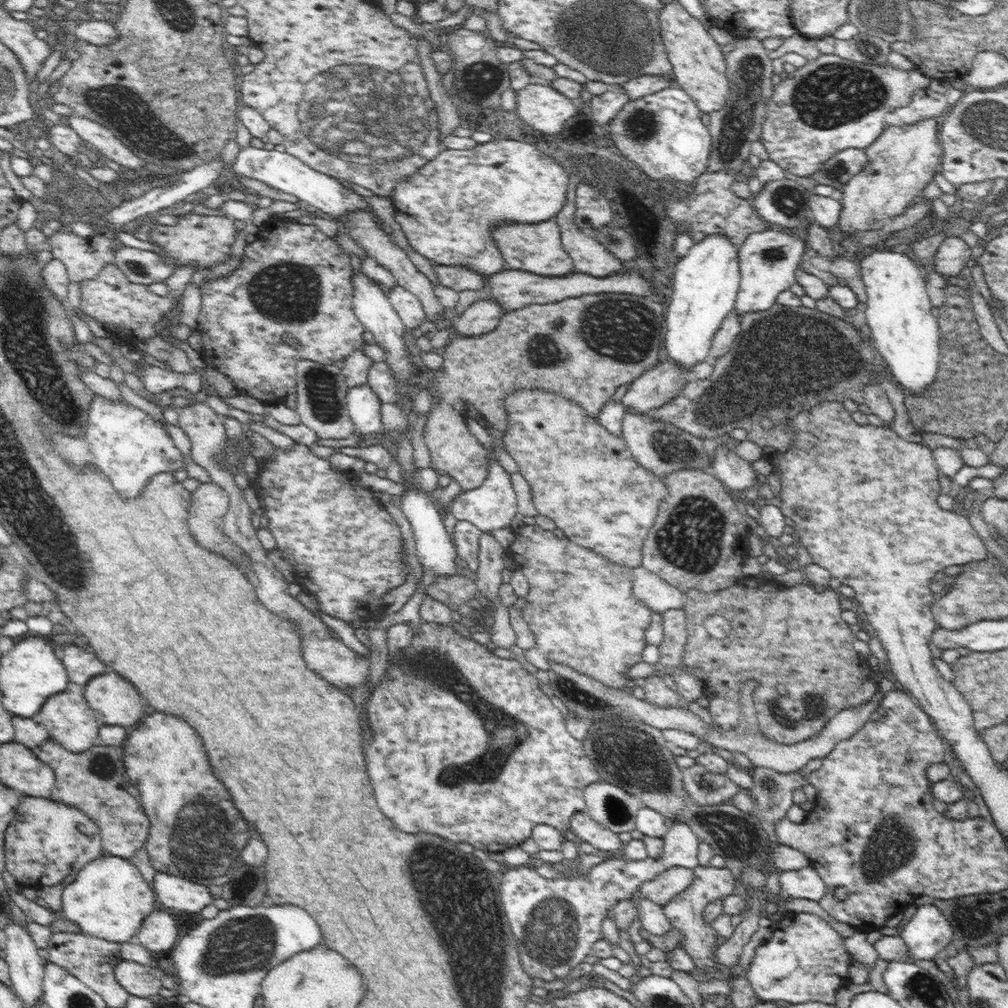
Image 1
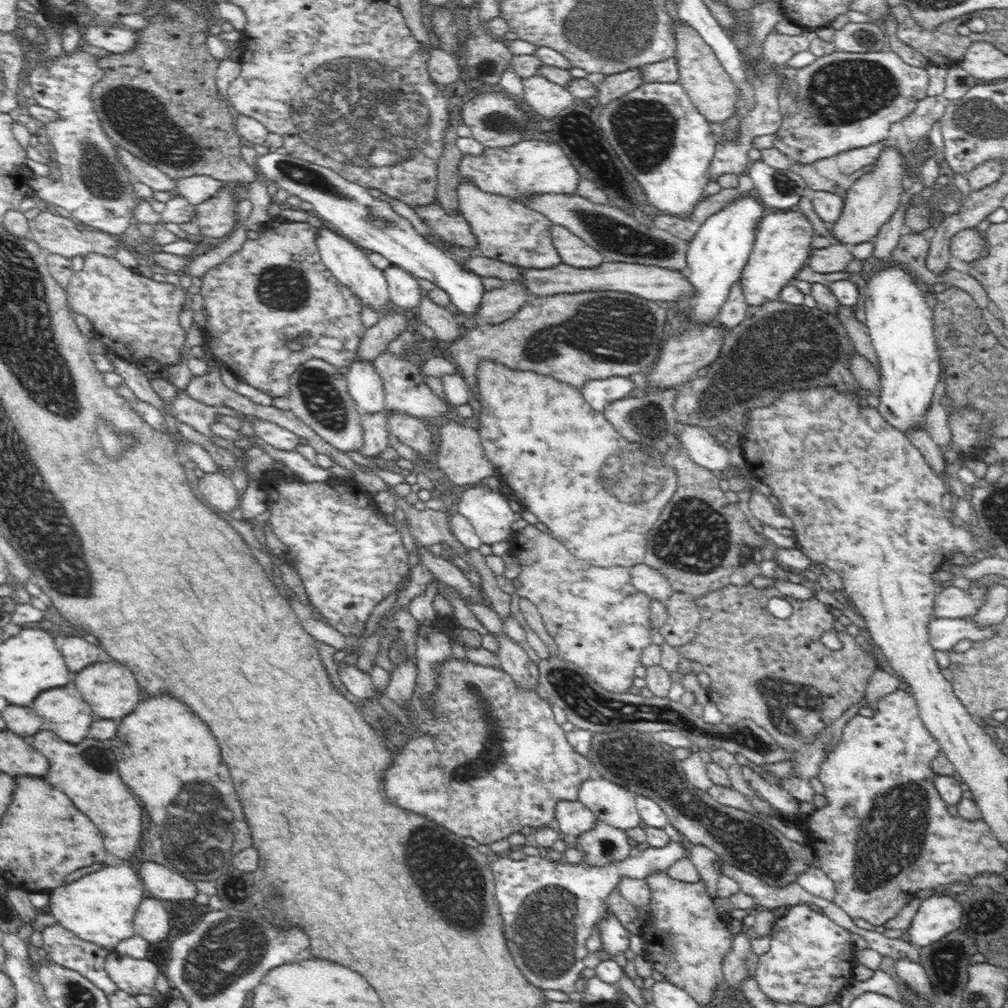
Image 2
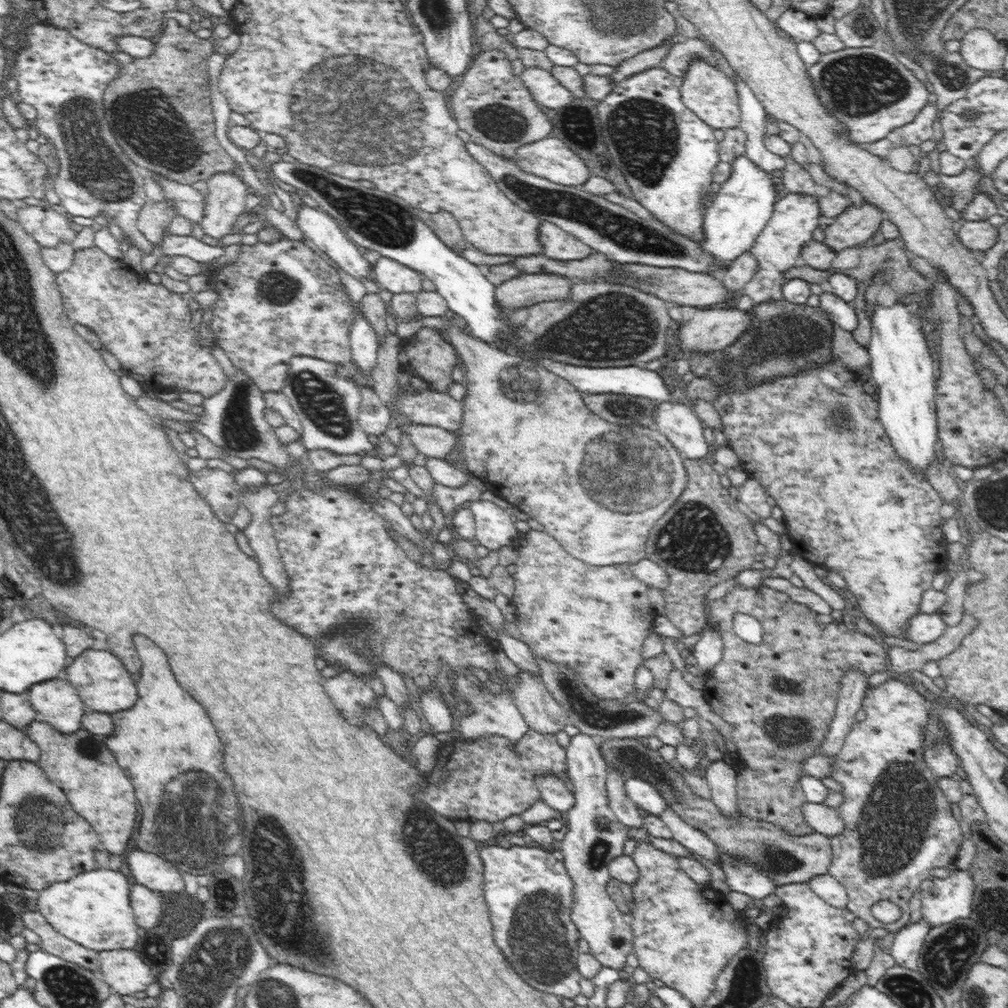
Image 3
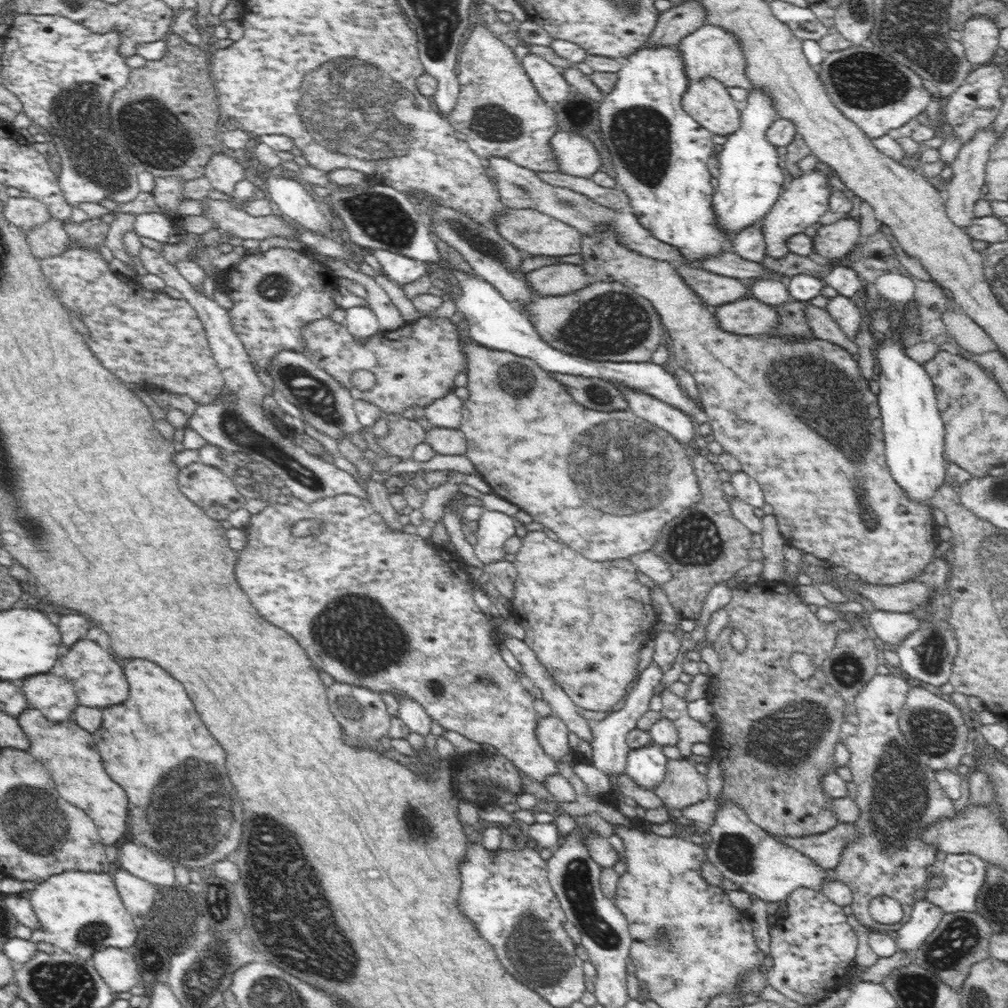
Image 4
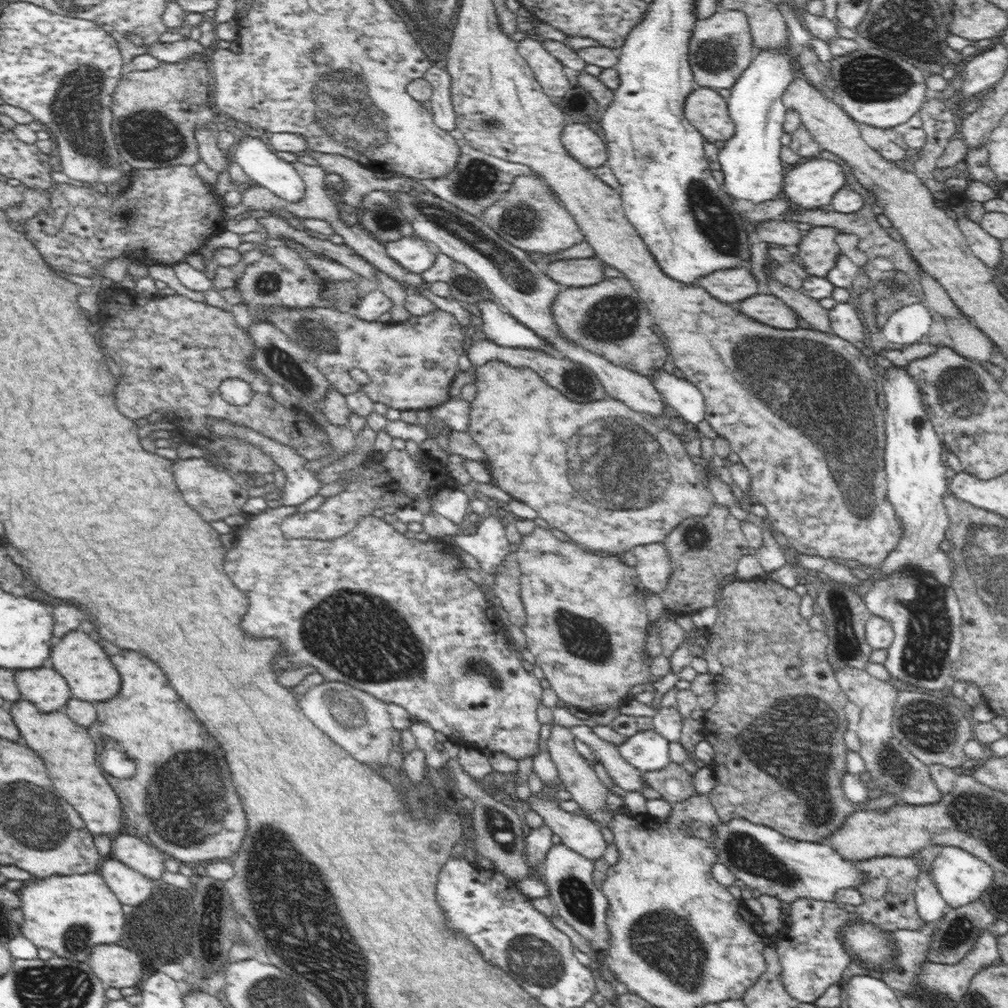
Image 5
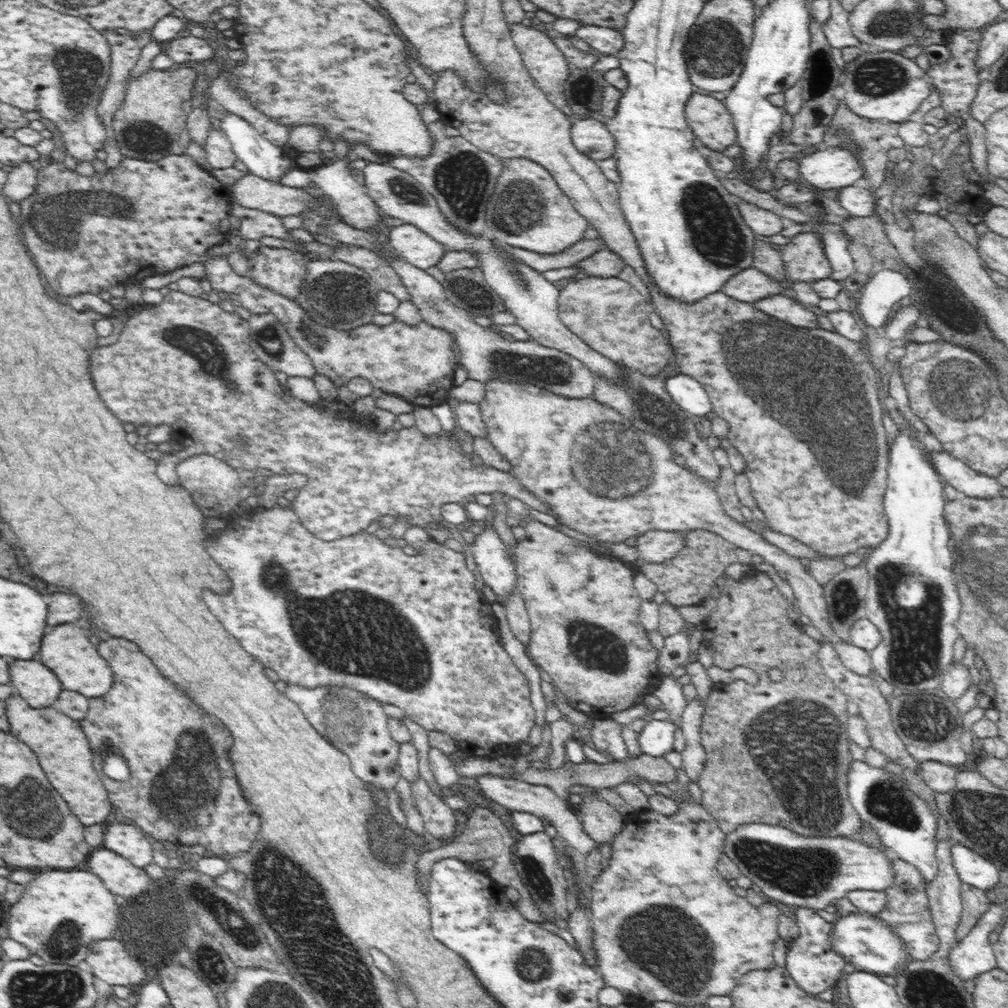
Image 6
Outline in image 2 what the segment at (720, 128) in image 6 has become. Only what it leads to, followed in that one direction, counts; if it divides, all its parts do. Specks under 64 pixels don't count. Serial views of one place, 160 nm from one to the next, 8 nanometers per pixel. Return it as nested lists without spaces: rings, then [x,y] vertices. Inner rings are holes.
[[[673,22],[674,38],[676,42],[676,66],[679,78],[677,80],[686,94],[690,97],[692,104],[701,112],[709,122],[722,123],[734,116],[738,106],[739,94],[730,75],[724,70],[721,62],[717,59],[711,46],[700,36],[700,33],[686,22]]]

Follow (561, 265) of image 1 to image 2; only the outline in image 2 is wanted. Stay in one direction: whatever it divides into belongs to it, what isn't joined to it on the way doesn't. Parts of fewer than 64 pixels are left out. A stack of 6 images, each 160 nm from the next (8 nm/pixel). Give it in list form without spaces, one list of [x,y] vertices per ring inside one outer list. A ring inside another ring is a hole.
[[[459,178],[457,199],[457,210],[466,218],[472,234],[478,239],[481,256],[500,260],[523,270],[548,269],[562,264],[562,259],[553,244],[553,224],[544,215],[510,197],[482,191],[470,179],[462,181]]]

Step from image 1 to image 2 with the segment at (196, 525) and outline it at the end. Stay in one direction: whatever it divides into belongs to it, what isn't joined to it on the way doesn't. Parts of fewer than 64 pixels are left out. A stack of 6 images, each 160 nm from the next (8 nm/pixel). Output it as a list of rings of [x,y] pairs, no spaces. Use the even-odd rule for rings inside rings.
[[[216,471],[206,473],[198,479],[197,488],[202,501],[213,510],[220,510],[224,514],[231,514],[238,508],[239,493],[228,475]]]

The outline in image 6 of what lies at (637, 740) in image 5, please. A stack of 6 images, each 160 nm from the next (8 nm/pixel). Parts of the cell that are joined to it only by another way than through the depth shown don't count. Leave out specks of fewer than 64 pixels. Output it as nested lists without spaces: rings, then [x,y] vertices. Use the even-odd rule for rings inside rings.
[[[652,720],[637,734],[642,754],[662,758],[674,750],[675,732],[679,726],[668,720]]]

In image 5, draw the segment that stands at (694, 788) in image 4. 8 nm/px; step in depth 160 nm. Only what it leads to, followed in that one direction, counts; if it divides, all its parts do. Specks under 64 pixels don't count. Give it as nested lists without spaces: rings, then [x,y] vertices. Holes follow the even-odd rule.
[[[672,761],[666,768],[645,772],[643,776],[648,786],[654,788],[661,798],[667,801],[687,799],[696,794],[691,775],[680,764]]]

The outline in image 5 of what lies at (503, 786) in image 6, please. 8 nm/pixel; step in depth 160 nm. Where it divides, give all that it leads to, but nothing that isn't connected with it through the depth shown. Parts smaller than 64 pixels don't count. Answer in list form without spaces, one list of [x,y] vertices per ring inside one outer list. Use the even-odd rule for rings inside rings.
[[[543,785],[540,793],[532,793],[526,798],[519,798],[519,802],[525,801],[531,810],[534,810],[536,814],[539,814],[543,818],[543,822],[550,827],[552,833],[560,837],[560,840],[562,841],[561,844],[564,844],[568,849],[574,850],[574,852],[578,852],[578,854],[581,854],[592,861],[602,857],[609,845],[606,842],[603,828],[594,821],[588,819],[588,817],[582,817],[582,815],[563,810],[560,807],[560,803],[558,803],[559,801],[556,799],[556,793],[554,787]]]

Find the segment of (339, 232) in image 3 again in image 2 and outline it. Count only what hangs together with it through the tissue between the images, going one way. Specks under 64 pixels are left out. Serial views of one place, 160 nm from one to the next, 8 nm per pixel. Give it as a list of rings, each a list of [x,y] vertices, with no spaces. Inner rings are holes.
[[[328,226],[326,228],[318,228],[318,251],[322,263],[330,269],[334,277],[347,286],[360,301],[360,304],[369,304],[379,312],[379,316],[383,316],[380,312],[386,310],[386,305],[391,302],[388,293],[388,284],[384,277],[383,271],[373,266],[368,260],[368,256],[356,248],[355,244],[344,236],[333,232]]]

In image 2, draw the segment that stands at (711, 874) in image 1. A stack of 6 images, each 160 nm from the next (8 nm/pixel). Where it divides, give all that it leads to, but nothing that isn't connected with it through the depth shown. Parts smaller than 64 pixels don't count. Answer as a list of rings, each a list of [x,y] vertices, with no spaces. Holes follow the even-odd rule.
[[[654,871],[645,878],[645,881],[651,894],[651,920],[648,923],[654,926],[656,932],[654,943],[644,944],[646,950],[642,952],[646,955],[646,959],[654,964],[654,969],[664,976],[665,982],[685,990],[699,1005],[709,1004],[710,1000],[714,999],[718,984],[723,982],[722,960],[730,952],[735,934],[730,933],[726,927],[727,919],[718,913],[714,906],[714,898],[705,891],[705,882],[685,883],[670,877],[667,871]]]

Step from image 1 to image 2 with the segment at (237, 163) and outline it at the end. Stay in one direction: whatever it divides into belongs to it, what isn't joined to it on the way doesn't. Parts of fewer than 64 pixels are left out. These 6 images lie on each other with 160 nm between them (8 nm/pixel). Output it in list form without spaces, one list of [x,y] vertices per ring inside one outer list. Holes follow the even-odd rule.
[[[269,152],[262,156],[258,155],[257,166],[269,182],[276,182],[278,188],[287,190],[292,197],[313,204],[312,213],[332,231],[336,230],[337,234],[352,243],[382,255],[391,265],[406,270],[418,280],[428,280],[437,288],[446,291],[464,322],[480,308],[485,294],[483,278],[468,271],[449,252],[441,250],[439,246],[431,244],[425,236],[418,234],[404,216],[394,212],[390,203],[370,195],[366,187],[349,181],[332,169],[288,153],[284,155]]]

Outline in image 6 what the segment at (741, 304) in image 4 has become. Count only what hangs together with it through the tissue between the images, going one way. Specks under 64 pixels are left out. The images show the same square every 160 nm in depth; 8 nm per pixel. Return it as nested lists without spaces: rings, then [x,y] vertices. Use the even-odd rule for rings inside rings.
[[[775,295],[764,298],[753,304],[758,310],[766,313],[770,317],[782,320],[785,323],[807,329],[818,328],[818,315],[810,312],[799,301],[784,295]]]

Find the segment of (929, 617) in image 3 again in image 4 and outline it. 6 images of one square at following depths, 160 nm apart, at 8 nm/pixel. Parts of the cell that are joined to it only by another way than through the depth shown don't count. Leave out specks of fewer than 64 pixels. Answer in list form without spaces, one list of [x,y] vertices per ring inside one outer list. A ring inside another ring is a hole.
[[[875,610],[865,616],[874,635],[894,646],[919,627],[919,620],[911,613]]]

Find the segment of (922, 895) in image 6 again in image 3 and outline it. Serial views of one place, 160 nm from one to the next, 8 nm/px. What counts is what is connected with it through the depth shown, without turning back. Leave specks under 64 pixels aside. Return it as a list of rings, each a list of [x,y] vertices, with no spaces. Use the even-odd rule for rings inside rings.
[[[889,678],[882,684],[874,686],[867,690],[867,694],[863,699],[862,709],[866,718],[862,722],[855,722],[850,730],[850,733],[846,736],[844,745],[840,752],[835,755],[835,768],[833,773],[830,776],[832,779],[836,780],[839,785],[842,786],[843,790],[843,803],[838,807],[838,815],[844,819],[844,828],[845,830],[835,835],[831,838],[832,844],[832,860],[828,868],[828,873],[832,875],[838,882],[842,883],[846,887],[846,892],[848,895],[848,904],[846,908],[853,912],[854,915],[862,920],[866,920],[870,928],[884,928],[891,932],[897,932],[902,927],[905,927],[908,922],[910,922],[910,909],[908,908],[908,902],[912,897],[914,892],[919,892],[919,884],[922,884],[922,880],[926,878],[930,879],[930,876],[933,876],[934,869],[944,868],[954,862],[956,857],[959,854],[960,848],[962,846],[962,840],[964,838],[963,831],[959,822],[956,821],[956,818],[952,815],[950,809],[951,802],[948,801],[946,795],[943,794],[941,788],[938,785],[937,778],[934,774],[927,768],[927,765],[924,761],[924,732],[926,732],[926,726],[928,726],[928,718],[930,716],[930,701],[921,696],[911,685],[899,681],[898,679]],[[879,900],[886,900],[894,902],[902,909],[902,916],[900,920],[896,922],[880,922],[877,918],[873,917],[871,906]]]

